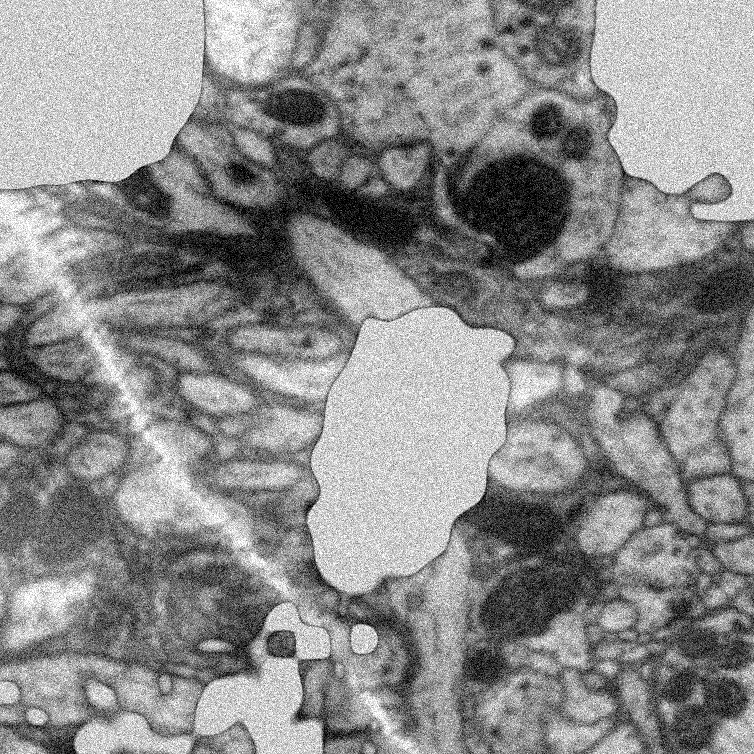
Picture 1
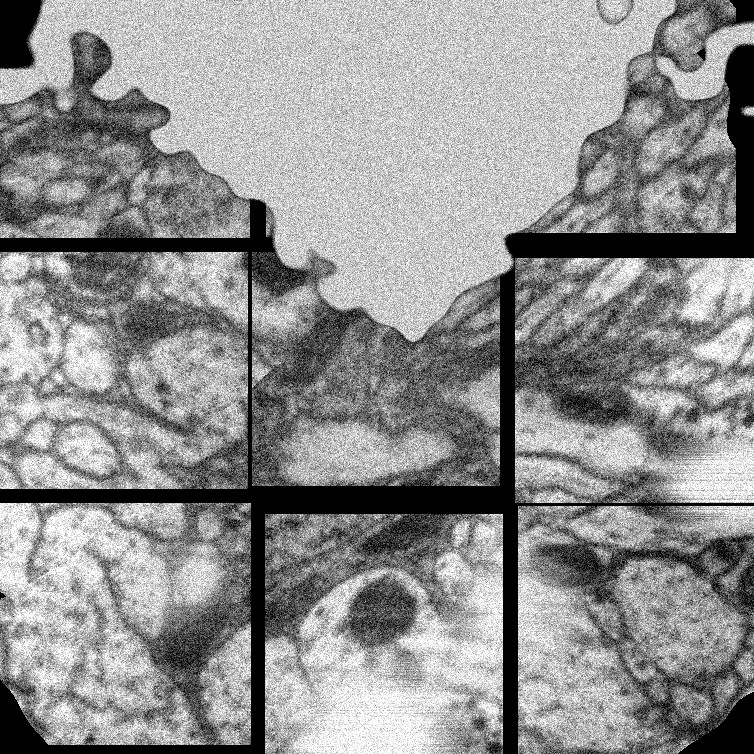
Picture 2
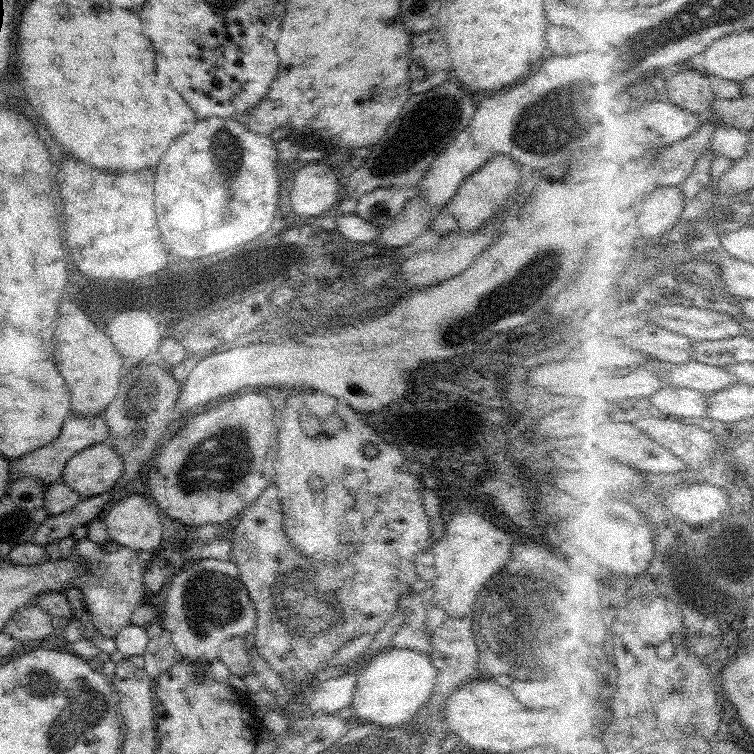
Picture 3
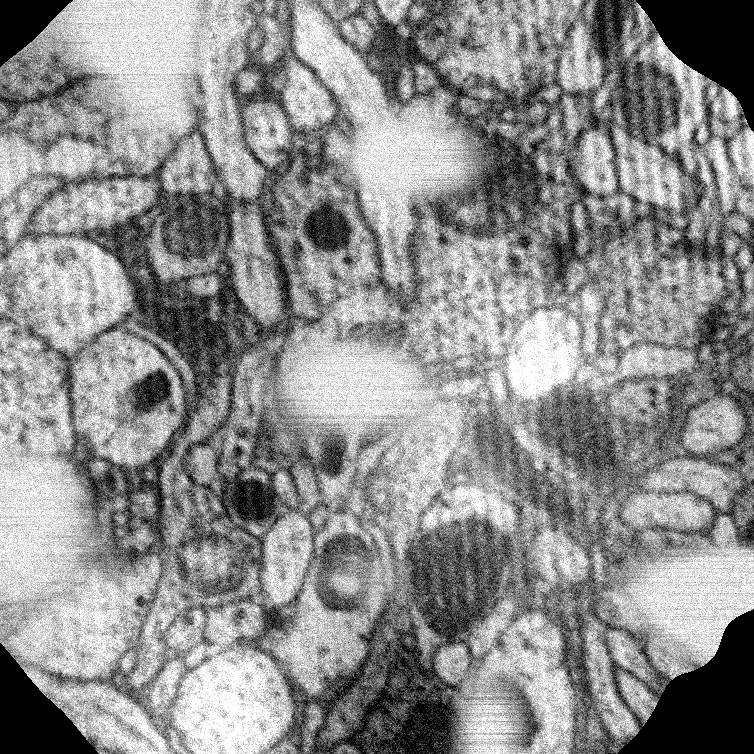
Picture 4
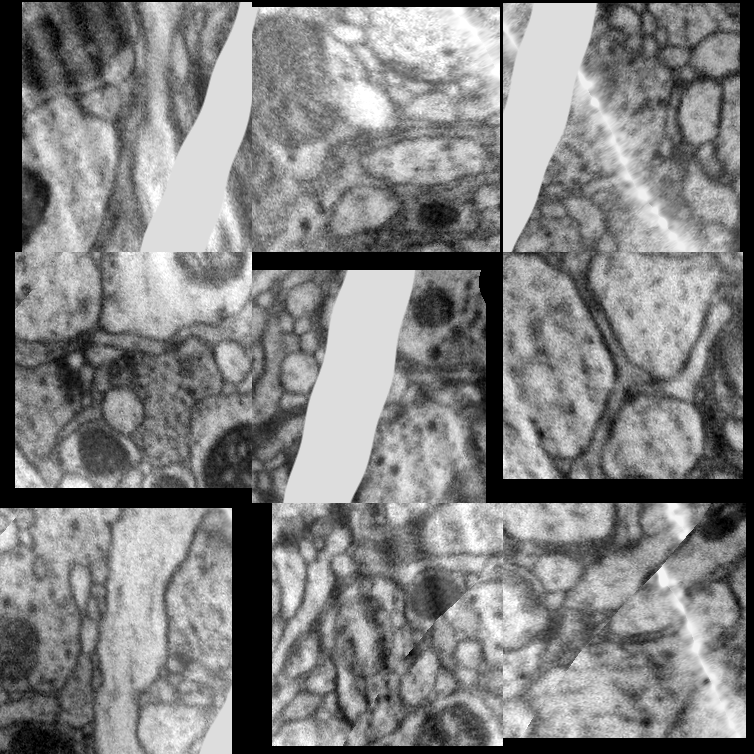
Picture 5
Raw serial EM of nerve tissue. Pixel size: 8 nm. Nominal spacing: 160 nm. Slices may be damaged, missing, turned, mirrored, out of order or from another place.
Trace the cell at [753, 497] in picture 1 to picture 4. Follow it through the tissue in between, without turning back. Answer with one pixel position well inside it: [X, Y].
[189, 168]

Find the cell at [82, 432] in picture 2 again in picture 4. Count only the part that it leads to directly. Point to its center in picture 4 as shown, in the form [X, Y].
[268, 130]

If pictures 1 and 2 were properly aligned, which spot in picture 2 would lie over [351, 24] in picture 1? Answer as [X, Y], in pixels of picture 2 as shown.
[592, 651]

